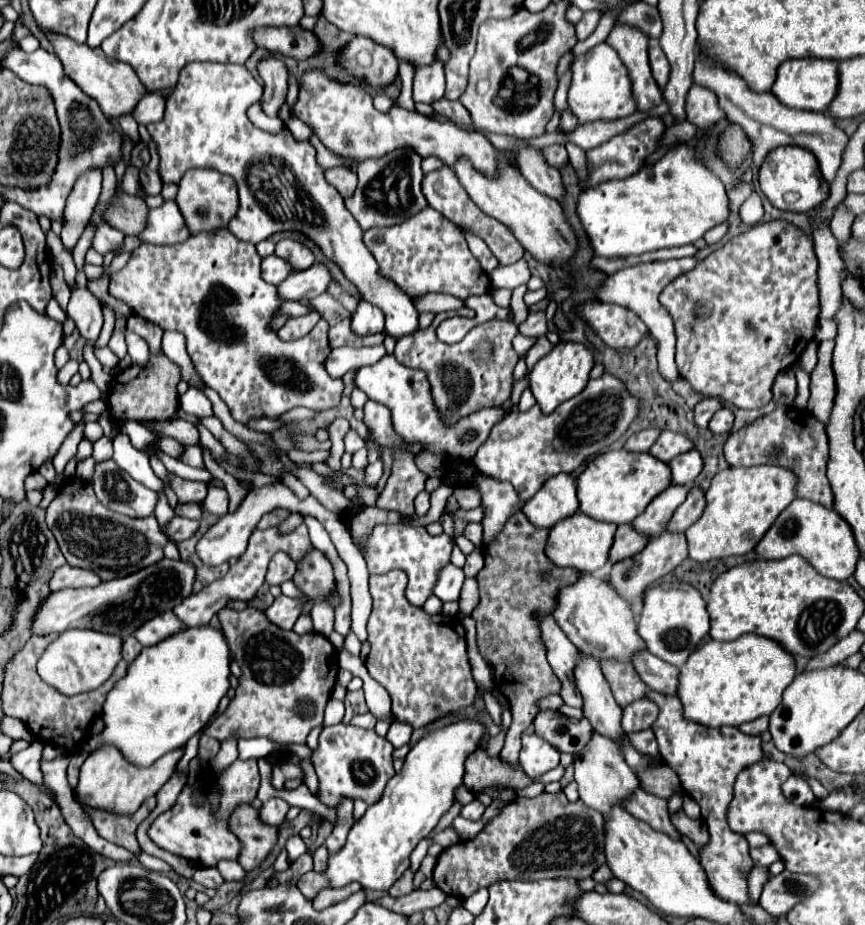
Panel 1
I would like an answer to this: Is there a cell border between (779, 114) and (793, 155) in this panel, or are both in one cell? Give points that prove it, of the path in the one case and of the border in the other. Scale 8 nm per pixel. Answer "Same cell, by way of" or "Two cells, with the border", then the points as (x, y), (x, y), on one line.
Two cells, with the border (759, 168), (764, 158), (774, 148), (785, 145), (800, 146), (800, 148), (805, 148), (812, 152), (816, 157), (820, 172), (830, 186)

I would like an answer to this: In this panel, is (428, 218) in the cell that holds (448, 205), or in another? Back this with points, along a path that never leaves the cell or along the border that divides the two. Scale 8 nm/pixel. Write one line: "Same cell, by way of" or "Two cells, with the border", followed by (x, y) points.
Two cells, with the border (429, 205), (465, 233)

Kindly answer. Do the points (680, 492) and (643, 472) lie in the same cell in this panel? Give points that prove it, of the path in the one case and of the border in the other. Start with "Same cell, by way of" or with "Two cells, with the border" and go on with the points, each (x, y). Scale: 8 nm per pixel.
Two cells, with the border (631, 523), (671, 483)

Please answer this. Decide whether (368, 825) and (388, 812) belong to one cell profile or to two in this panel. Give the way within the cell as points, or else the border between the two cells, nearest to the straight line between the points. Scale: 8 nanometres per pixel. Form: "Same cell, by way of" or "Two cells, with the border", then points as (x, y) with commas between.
Same cell, by way of (381, 824)

